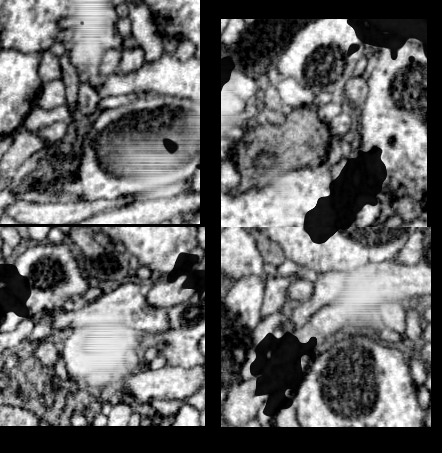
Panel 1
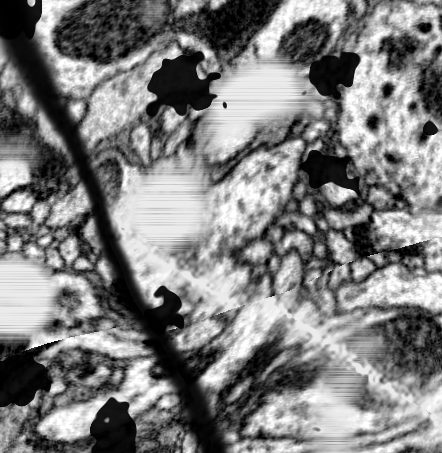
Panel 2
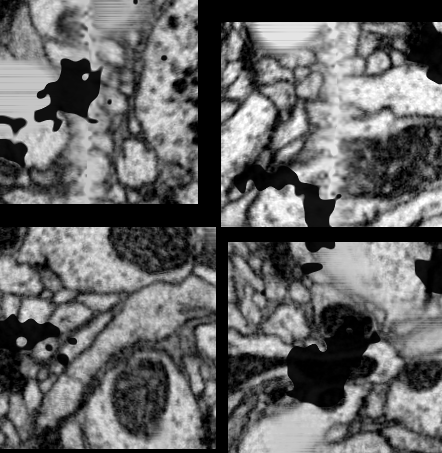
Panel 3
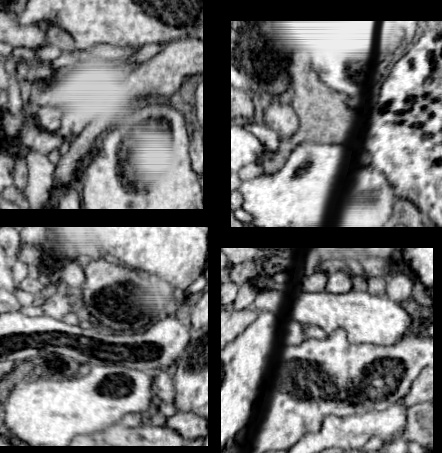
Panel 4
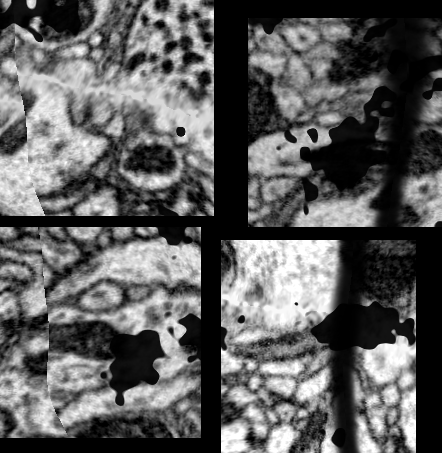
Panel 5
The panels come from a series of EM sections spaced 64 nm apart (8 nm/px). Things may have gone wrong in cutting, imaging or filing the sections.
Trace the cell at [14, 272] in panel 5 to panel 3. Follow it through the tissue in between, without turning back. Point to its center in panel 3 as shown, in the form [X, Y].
[284, 95]

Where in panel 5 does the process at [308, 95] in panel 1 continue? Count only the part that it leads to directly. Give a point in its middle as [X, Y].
[80, 50]

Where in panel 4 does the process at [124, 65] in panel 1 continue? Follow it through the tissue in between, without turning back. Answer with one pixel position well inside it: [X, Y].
[340, 282]

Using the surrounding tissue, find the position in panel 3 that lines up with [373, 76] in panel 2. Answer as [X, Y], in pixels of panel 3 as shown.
[171, 61]

